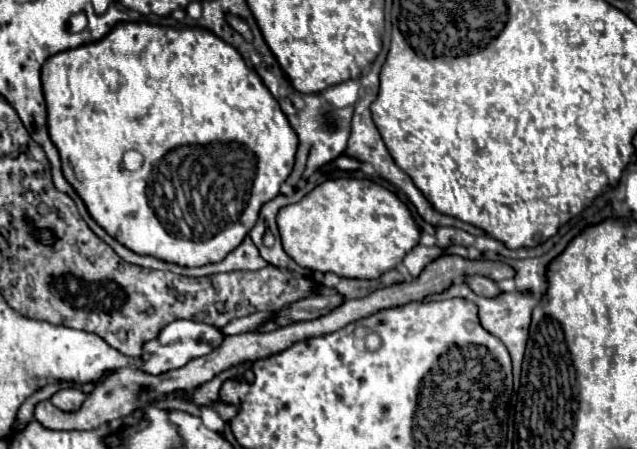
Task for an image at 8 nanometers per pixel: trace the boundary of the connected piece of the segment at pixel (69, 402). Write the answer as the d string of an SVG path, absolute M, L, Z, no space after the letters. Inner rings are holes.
M75 388L59 390L57 394L51 396L51 404L63 412L75 412L81 408L83 402L85 402L85 394L81 390L75 390Z

